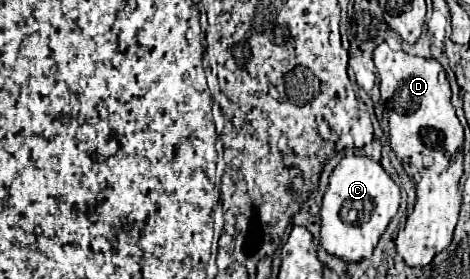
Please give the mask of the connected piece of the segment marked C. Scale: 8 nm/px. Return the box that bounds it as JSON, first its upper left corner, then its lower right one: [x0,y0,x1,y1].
[320,156,400,262]

